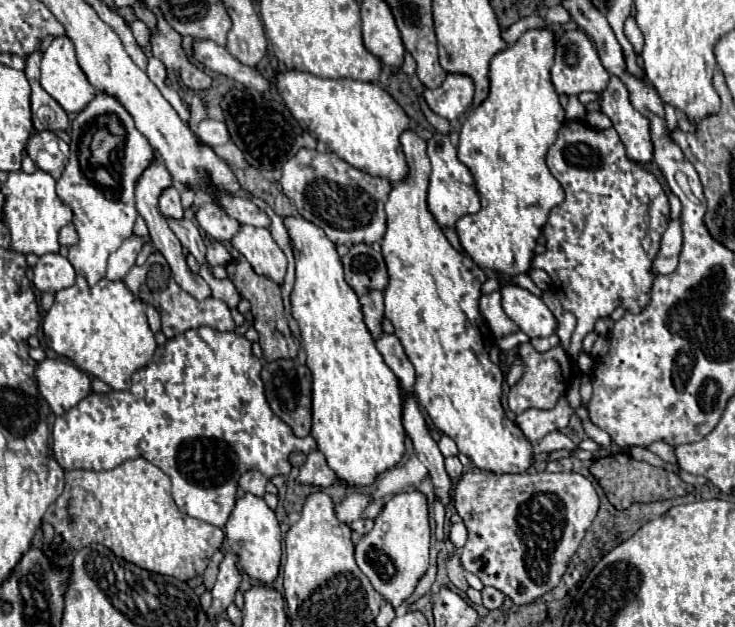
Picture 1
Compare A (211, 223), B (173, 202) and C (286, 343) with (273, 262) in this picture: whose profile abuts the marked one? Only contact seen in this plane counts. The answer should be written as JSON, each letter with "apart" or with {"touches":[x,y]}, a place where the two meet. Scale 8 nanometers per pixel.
{"A":{"touches":[236,233]},"B":"apart","C":{"touches":[261,274]}}

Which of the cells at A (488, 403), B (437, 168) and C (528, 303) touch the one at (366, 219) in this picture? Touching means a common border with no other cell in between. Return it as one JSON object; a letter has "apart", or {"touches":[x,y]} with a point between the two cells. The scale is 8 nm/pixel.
{"A":{"touches":[385,212]},"B":"apart","C":"apart"}

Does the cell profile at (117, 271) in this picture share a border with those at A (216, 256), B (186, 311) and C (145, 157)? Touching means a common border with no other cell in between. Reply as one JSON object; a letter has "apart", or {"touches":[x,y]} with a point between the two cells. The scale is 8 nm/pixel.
{"A":"apart","B":{"touches":[128,272]},"C":{"touches":[113,252]}}

